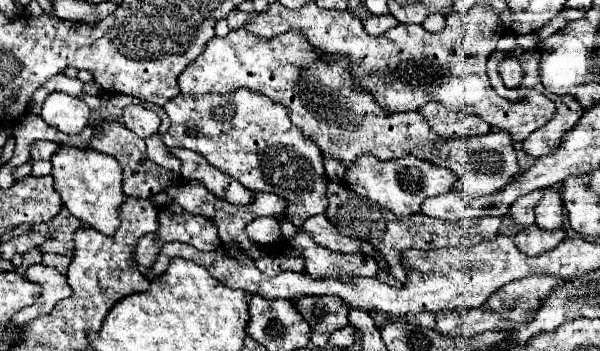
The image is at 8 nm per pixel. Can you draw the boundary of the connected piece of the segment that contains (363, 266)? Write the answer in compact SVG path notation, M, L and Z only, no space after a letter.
M297 231L297 235L289 241L285 241L283 247L285 255L301 255L305 259L305 271L315 277L341 277L349 279L355 275L363 277L377 277L377 263L369 255L345 255L345 253L333 253L325 247L317 245L309 233Z

